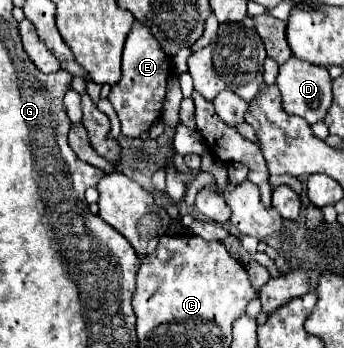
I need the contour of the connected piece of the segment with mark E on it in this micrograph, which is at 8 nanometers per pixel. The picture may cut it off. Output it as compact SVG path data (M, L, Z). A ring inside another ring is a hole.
M135 20L133 28L125 40L123 76L115 86L111 86L111 94L109 94L109 102L113 104L113 108L121 120L123 136L137 138L143 130L149 130L155 120L159 120L169 74L171 74L169 56L161 50L159 42L151 36L149 28L143 22Z

